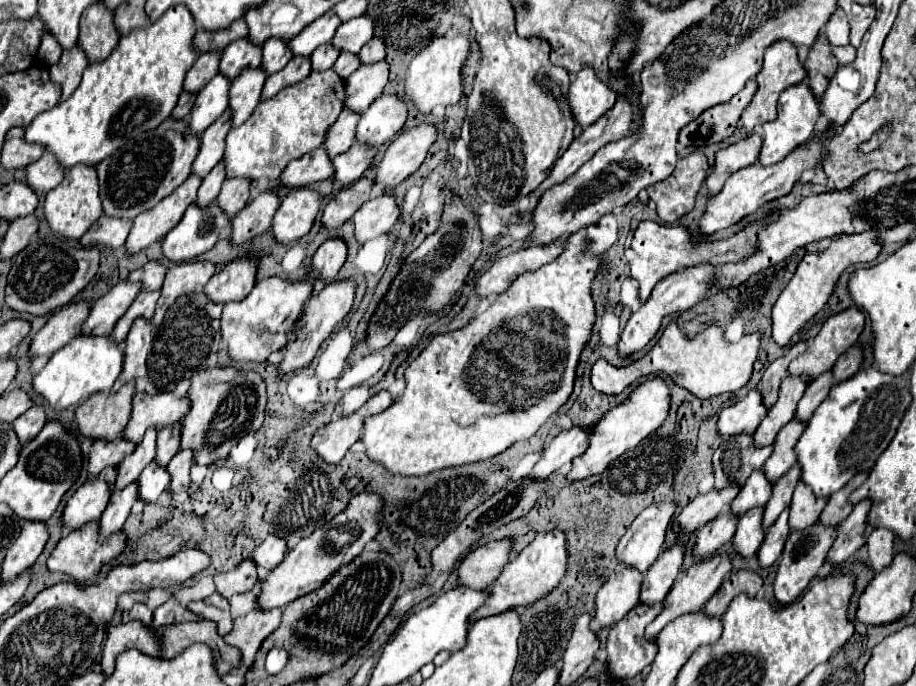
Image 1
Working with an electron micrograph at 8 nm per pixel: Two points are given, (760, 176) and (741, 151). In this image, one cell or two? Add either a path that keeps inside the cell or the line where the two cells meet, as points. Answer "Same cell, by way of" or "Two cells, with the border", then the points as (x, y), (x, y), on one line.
Two cells, with the border (711, 197), (723, 190), (725, 181), (733, 173), (758, 162)

